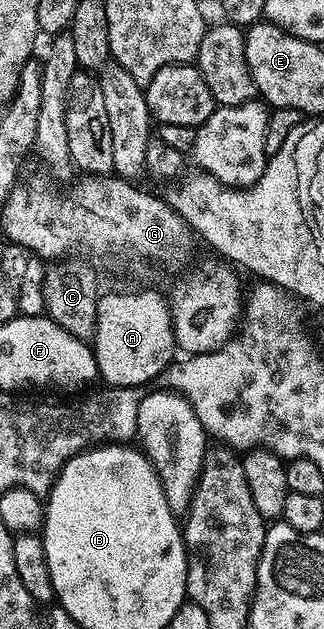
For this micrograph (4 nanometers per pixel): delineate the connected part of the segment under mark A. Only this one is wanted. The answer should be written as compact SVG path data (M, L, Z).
M109 291L98 294L97 325L91 340L98 376L102 384L109 387L144 388L144 383L152 381L156 375L164 376L168 372L179 348L173 332L173 313L170 304L161 300L157 291Z

